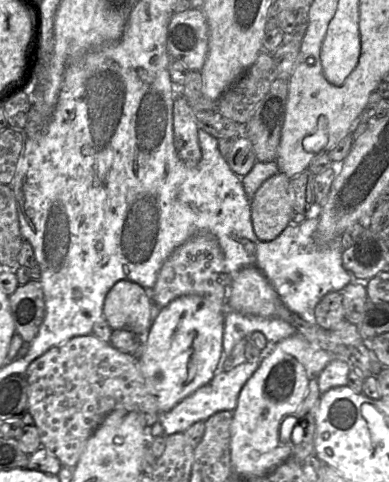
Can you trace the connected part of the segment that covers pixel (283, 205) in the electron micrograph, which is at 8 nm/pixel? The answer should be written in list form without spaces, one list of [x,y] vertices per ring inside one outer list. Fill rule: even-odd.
[[[282,173],[266,181],[250,202],[251,220],[257,238],[275,241],[291,222],[294,212],[291,179]]]

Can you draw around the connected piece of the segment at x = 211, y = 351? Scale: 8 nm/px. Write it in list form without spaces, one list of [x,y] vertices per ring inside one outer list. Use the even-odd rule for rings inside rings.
[[[186,295],[173,300],[166,307],[156,310],[152,326],[144,340],[144,353],[140,358],[140,370],[146,385],[156,399],[161,415],[167,415],[200,389],[208,386],[222,371],[224,306],[214,305],[198,295]]]

